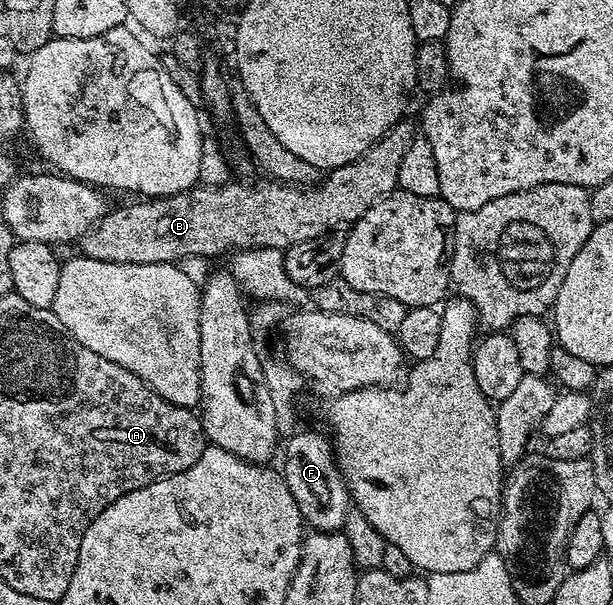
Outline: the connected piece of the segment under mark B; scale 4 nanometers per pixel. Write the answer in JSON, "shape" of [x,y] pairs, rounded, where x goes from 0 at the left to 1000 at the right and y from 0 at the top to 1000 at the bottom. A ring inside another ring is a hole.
{"shape":[[[661,195],[651,198],[622,231],[605,238],[594,256],[586,258],[577,268],[571,268],[564,274],[551,274],[540,279],[524,296],[519,304],[506,304],[491,307],[488,304],[458,304],[445,301],[436,294],[426,296],[426,304],[383,304],[374,301],[362,306],[333,306],[315,307],[292,317],[282,324],[256,324],[253,327],[235,327],[228,337],[202,337],[197,344],[189,340],[178,342],[176,350],[170,355],[145,383],[137,388],[127,400],[127,410],[135,421],[153,426],[160,433],[199,433],[201,436],[287,436],[292,431],[302,430],[307,423],[330,423],[334,426],[347,426],[346,423],[359,423],[364,417],[377,418],[380,413],[409,413],[421,408],[447,408],[458,413],[480,408],[483,402],[506,400],[507,395],[519,395],[522,390],[532,390],[545,385],[548,379],[566,379],[569,374],[581,369],[591,360],[591,354],[597,354],[597,347],[604,347],[604,340],[610,340],[626,324],[635,324],[636,319],[648,316],[649,311],[649,273],[656,268],[657,256],[662,255],[662,241],[669,241],[669,235],[680,230],[682,212],[669,202],[670,197]]]}

